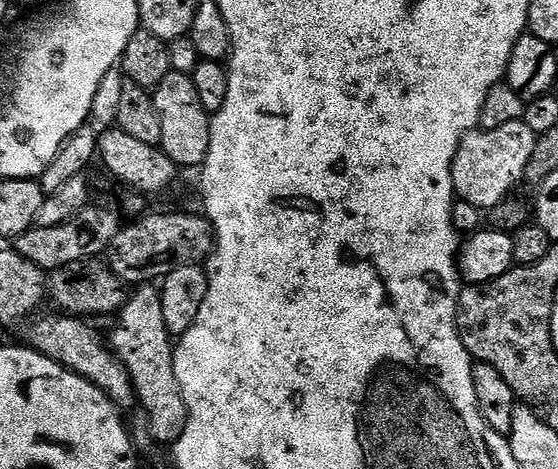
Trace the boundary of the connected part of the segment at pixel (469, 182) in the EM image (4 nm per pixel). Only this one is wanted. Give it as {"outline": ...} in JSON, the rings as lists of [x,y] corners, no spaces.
{"outline":[[[522,120],[508,122],[508,126],[496,126],[496,130],[478,128],[462,139],[452,162],[452,182],[457,199],[472,202],[472,206],[489,210],[502,203],[519,183],[523,183],[526,167],[532,158],[532,150],[538,137]]]}

